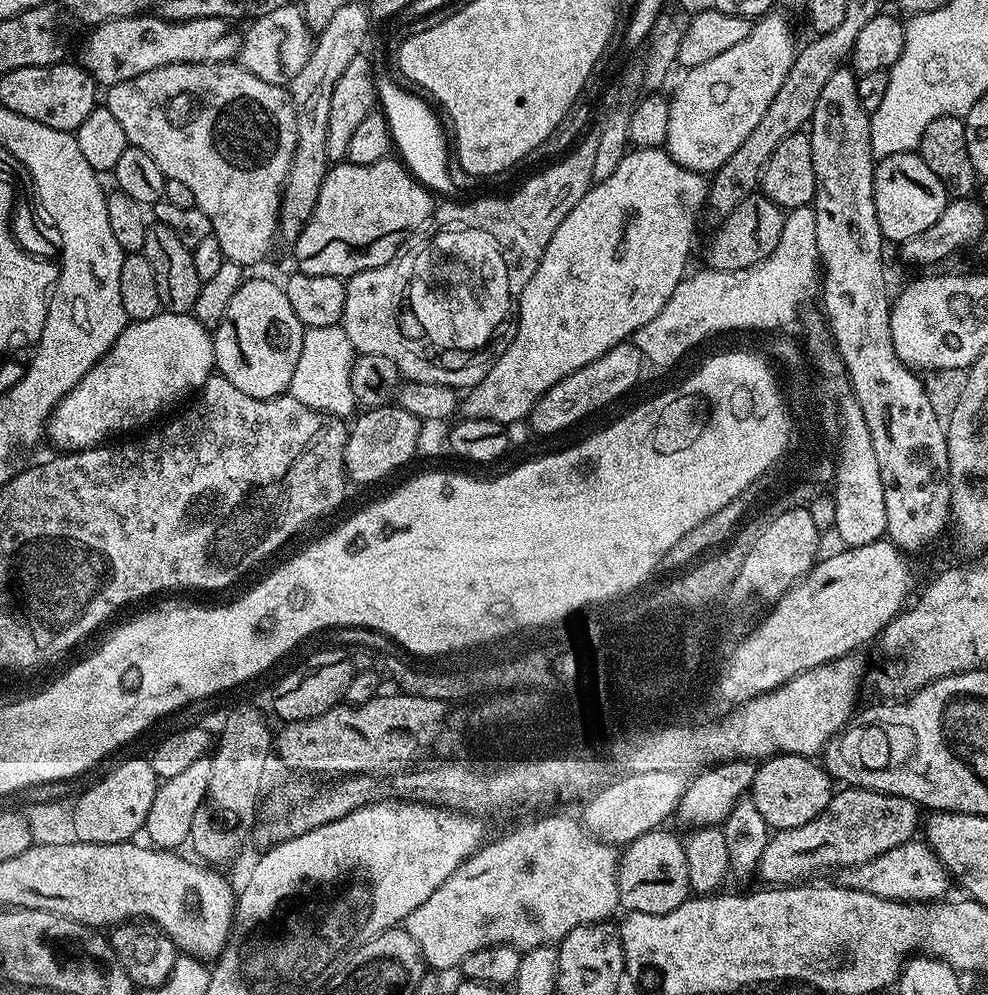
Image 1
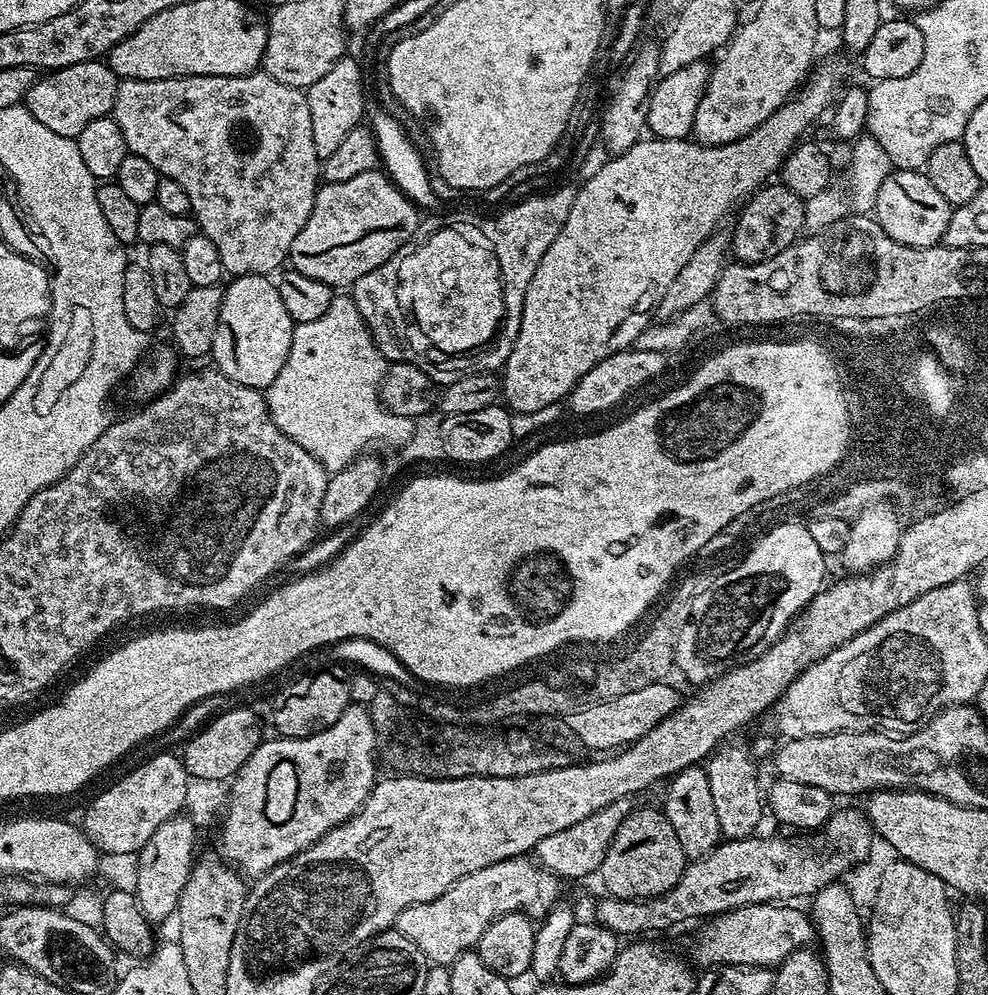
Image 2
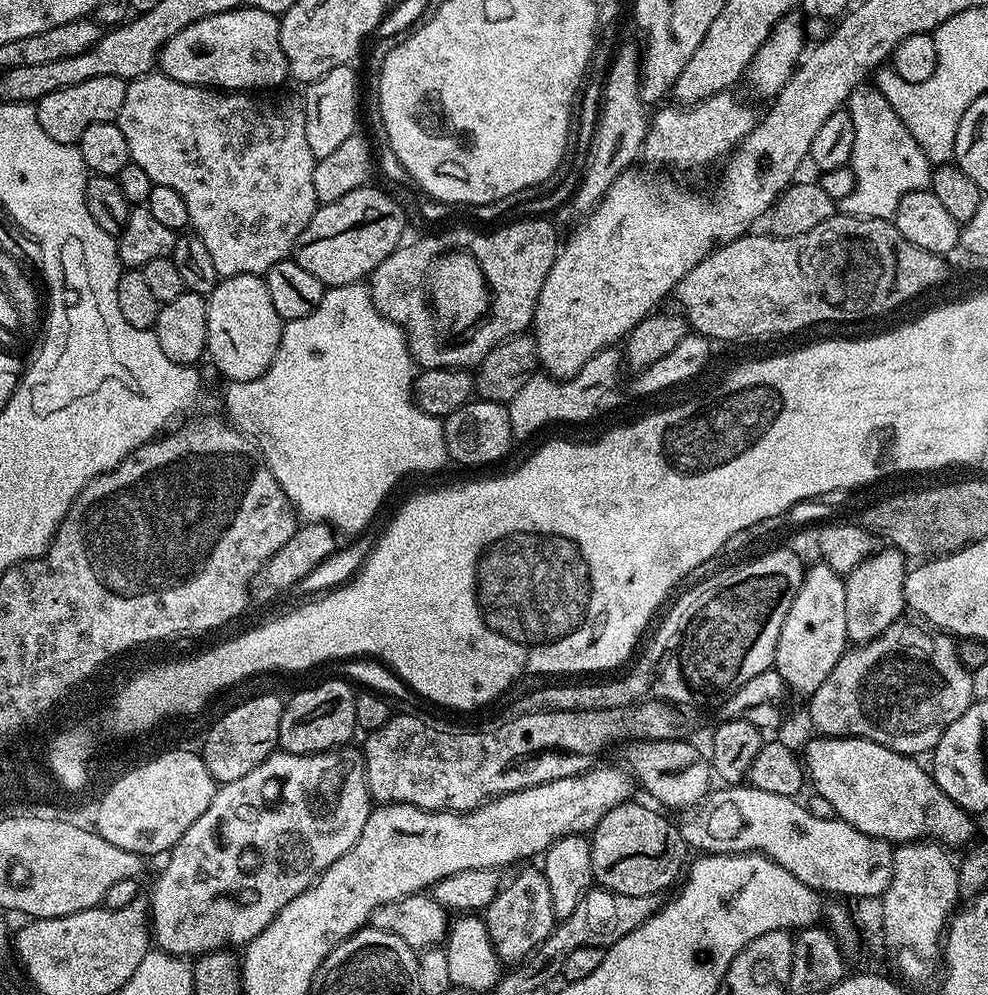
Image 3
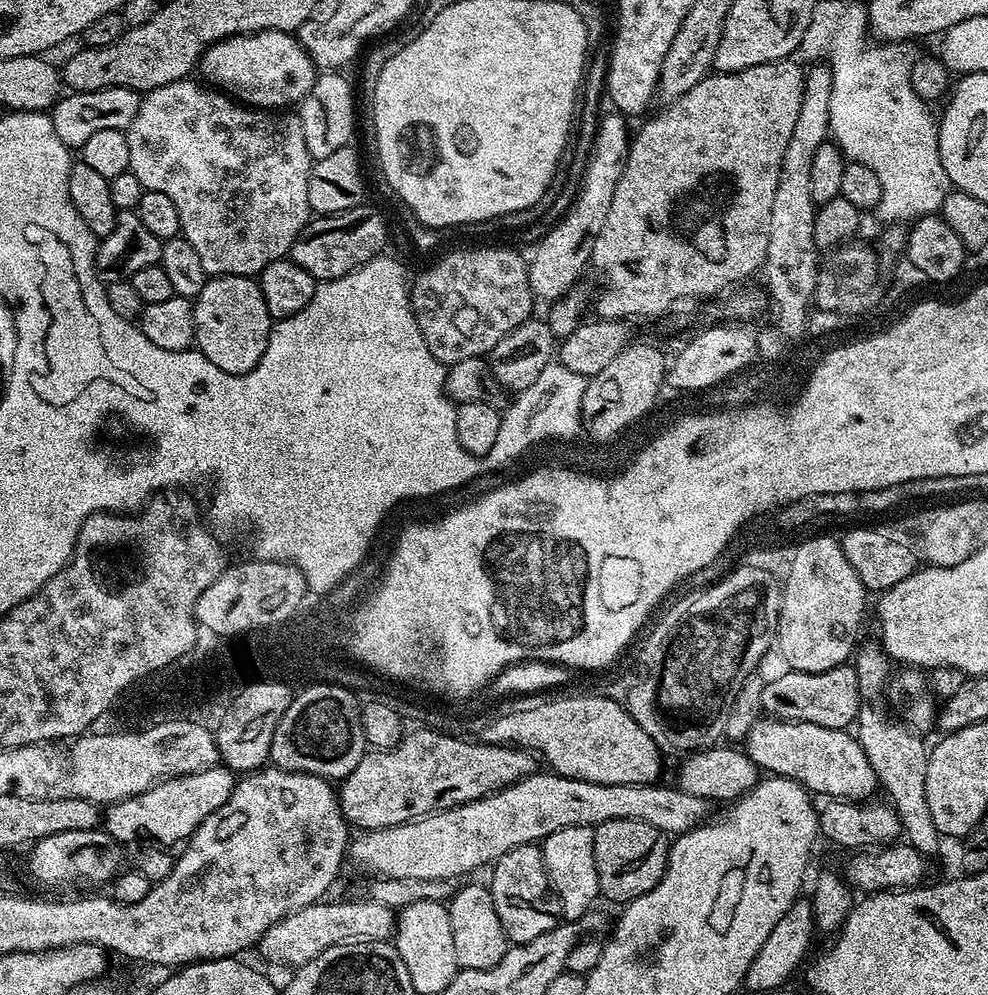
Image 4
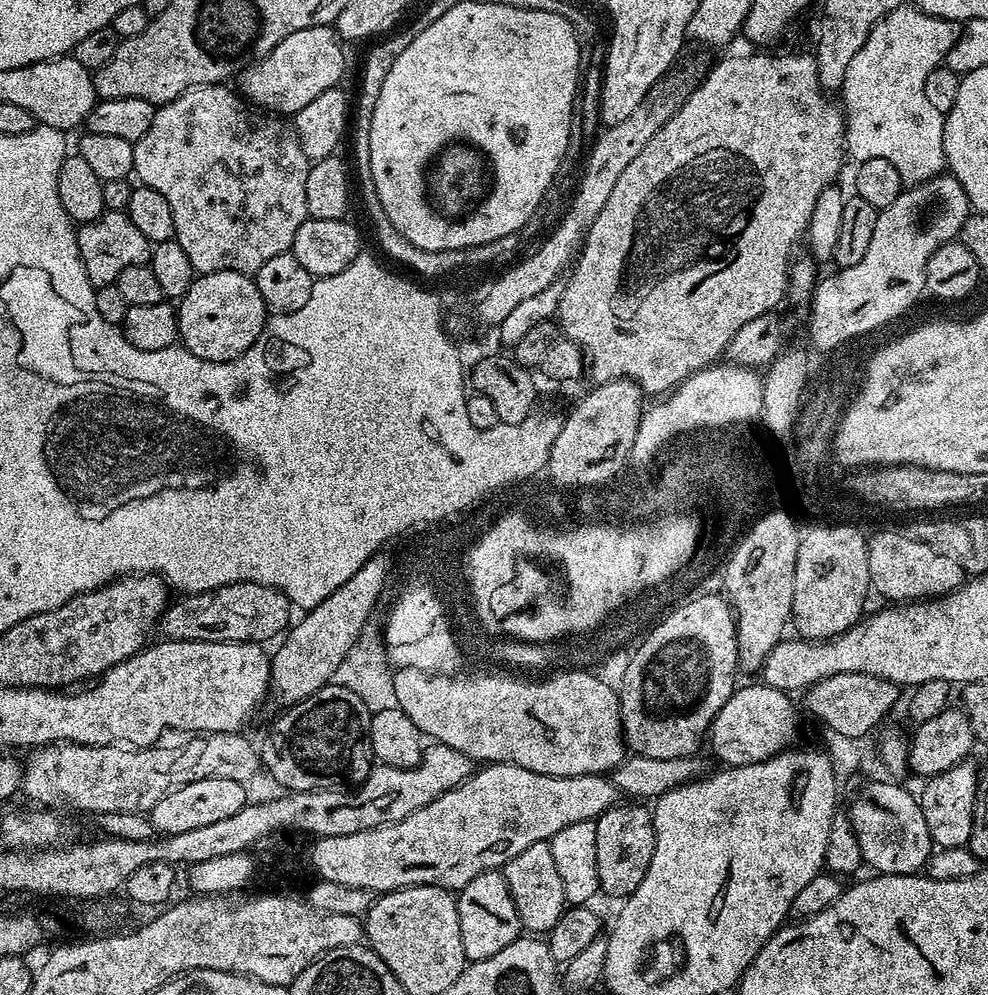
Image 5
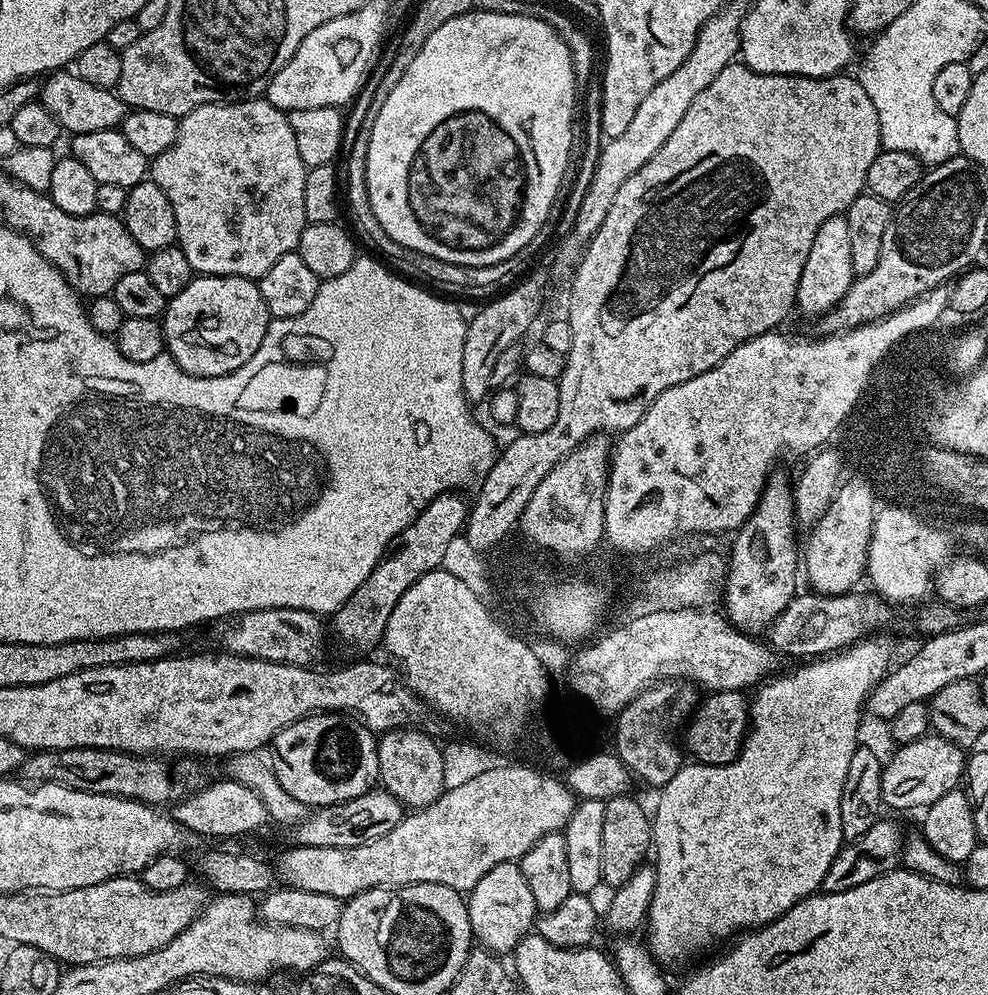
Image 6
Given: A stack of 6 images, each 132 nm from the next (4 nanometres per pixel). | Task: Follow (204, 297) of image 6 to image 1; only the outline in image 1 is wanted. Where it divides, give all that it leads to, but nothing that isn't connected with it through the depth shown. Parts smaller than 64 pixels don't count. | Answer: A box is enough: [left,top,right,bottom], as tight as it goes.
[212,279,306,400]

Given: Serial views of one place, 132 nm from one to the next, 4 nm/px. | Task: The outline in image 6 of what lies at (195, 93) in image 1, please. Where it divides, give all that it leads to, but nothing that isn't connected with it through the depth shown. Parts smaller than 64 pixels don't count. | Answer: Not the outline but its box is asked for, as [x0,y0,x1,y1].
[150,98,308,281]

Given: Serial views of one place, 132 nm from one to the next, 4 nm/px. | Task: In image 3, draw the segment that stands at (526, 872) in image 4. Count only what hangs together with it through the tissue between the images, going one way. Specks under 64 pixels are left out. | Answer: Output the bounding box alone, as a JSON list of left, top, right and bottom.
[482,866,558,966]

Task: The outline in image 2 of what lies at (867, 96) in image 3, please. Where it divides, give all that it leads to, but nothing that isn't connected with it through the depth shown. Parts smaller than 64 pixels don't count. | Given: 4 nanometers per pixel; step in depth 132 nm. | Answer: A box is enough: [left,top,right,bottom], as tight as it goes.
[804,135,894,234]

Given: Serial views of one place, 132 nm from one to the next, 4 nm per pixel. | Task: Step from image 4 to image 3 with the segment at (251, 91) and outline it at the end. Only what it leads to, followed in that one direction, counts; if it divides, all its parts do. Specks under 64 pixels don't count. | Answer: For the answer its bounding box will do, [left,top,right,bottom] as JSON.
[158,8,289,90]

